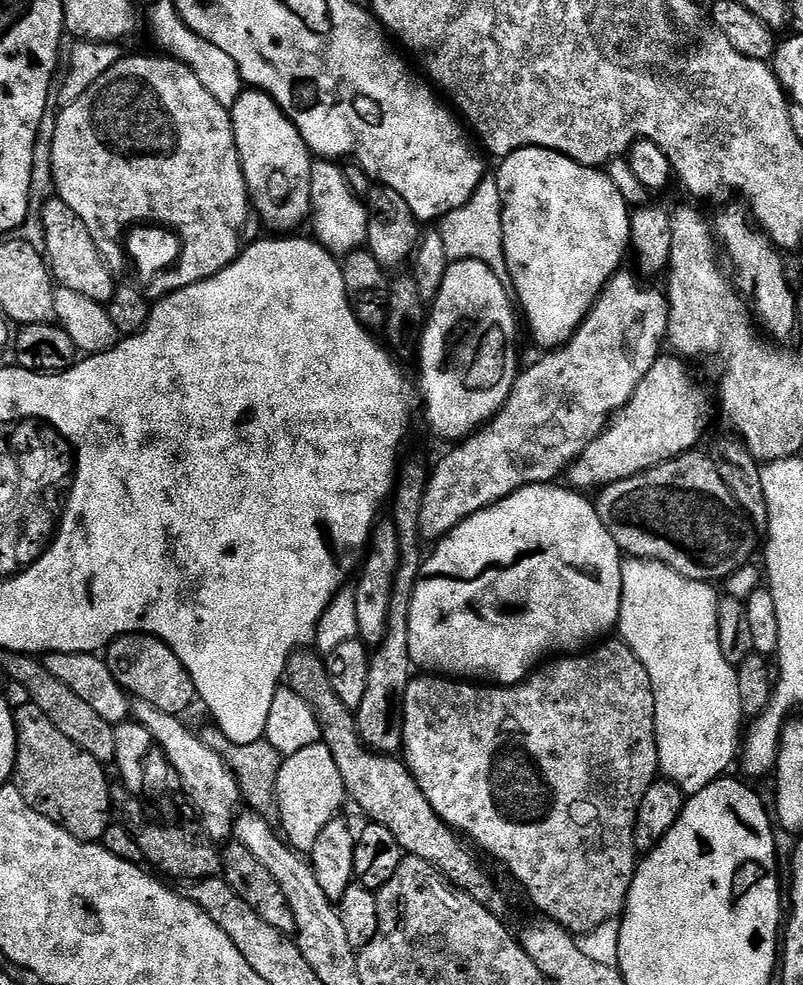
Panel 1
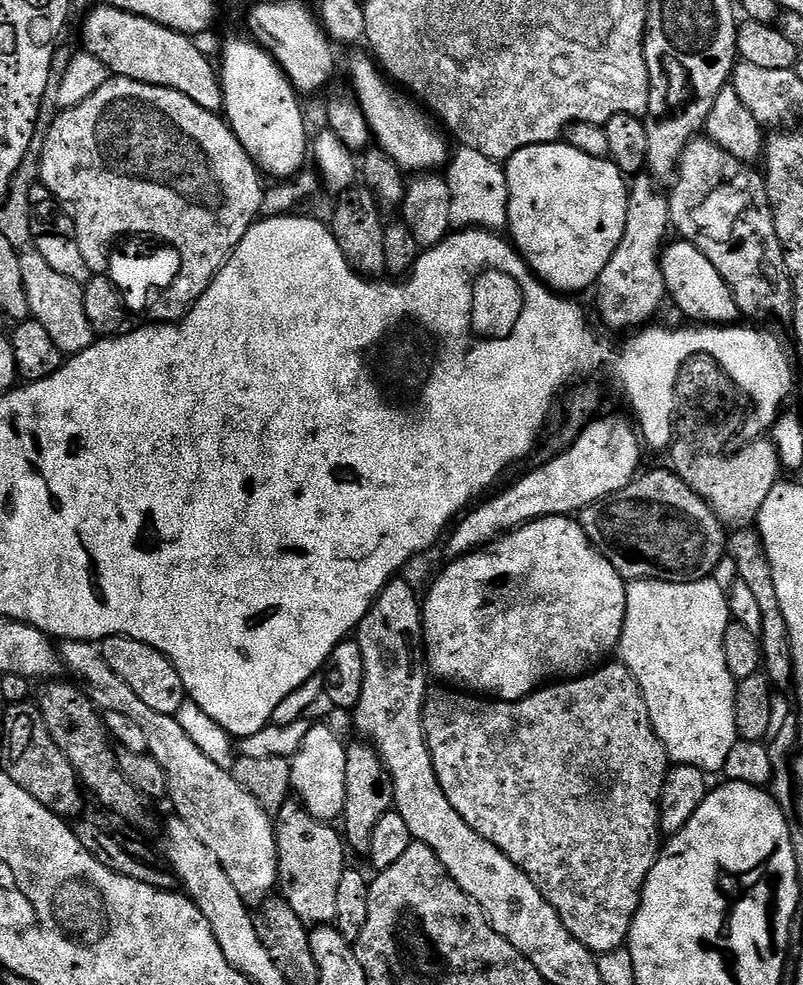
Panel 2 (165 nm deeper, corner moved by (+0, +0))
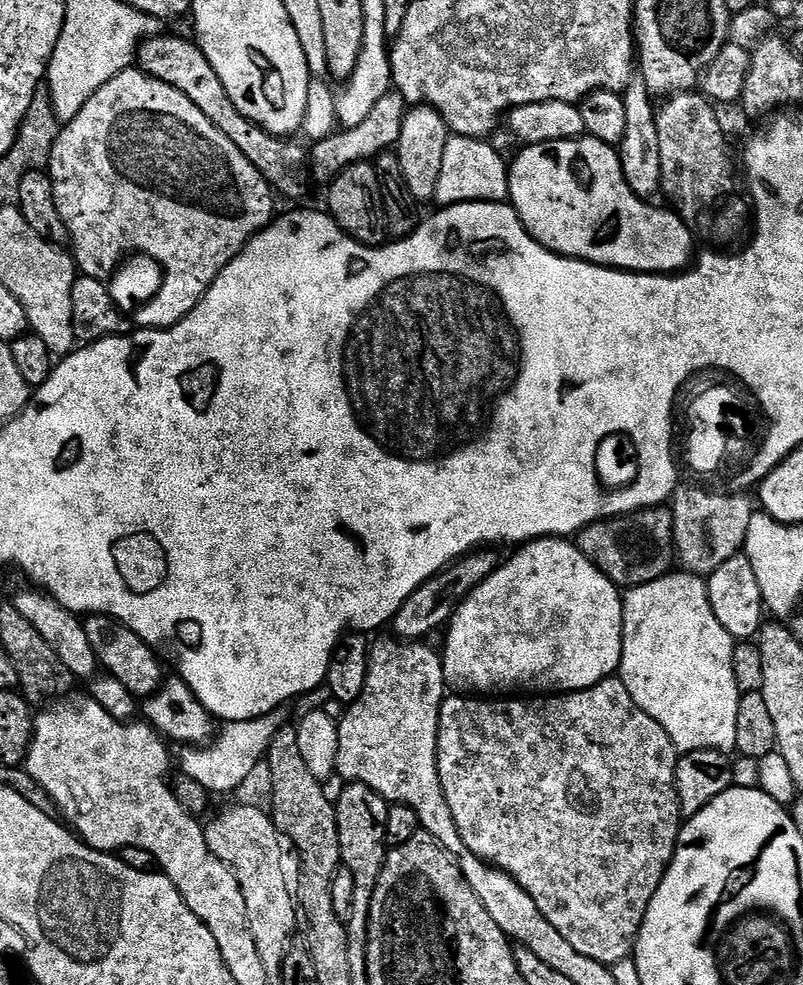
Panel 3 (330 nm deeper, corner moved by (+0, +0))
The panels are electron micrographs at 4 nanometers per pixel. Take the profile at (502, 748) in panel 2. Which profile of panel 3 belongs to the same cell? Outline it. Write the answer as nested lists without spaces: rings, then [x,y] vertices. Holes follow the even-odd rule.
[[[609,678],[581,692],[552,694],[547,698],[469,698],[464,694],[445,695],[440,707],[436,757],[438,758],[438,774],[442,782],[442,790],[446,794],[446,802],[450,802],[450,814],[454,814],[454,826],[458,826],[458,834],[462,838],[464,845],[479,860],[484,860],[494,868],[500,868],[510,878],[514,878],[514,882],[518,882],[518,886],[522,886],[522,890],[526,890],[526,894],[530,894],[530,898],[534,898],[534,906],[538,906],[538,910],[544,915],[546,922],[550,922],[550,926],[554,926],[554,930],[558,930],[558,934],[562,934],[562,938],[566,938],[566,942],[570,942],[570,946],[574,946],[574,950],[578,950],[578,954],[582,954],[599,964],[609,966],[629,959],[633,955],[636,946],[636,935],[639,934],[642,922],[646,918],[646,910],[666,874],[668,864],[672,861],[672,855],[676,852],[676,841],[680,838],[682,817],[680,815],[680,799],[676,794],[678,753],[674,742],[670,742],[670,734],[666,734],[666,730],[662,730],[662,726],[658,726],[658,722],[654,722],[654,718],[650,718],[650,714],[646,714],[646,710],[642,710],[638,706],[638,702],[634,702],[634,698],[630,698],[630,690],[626,690],[623,682],[619,678]]]

